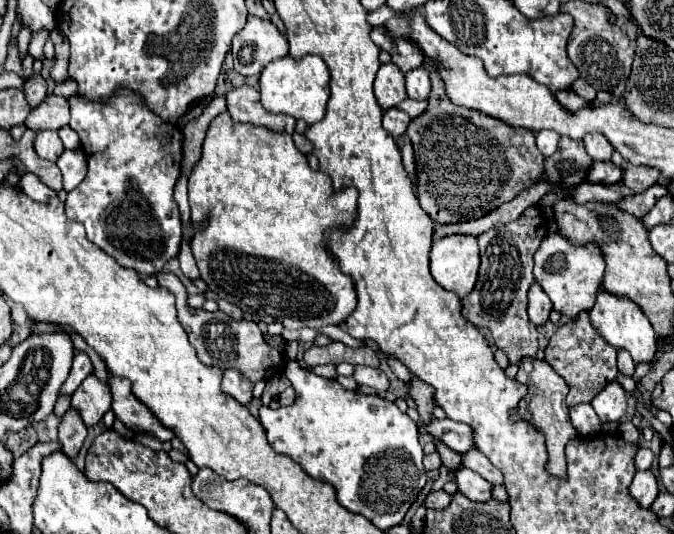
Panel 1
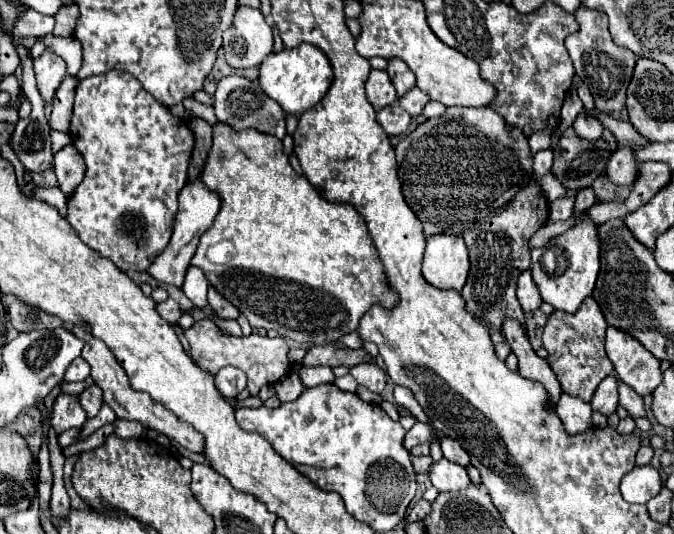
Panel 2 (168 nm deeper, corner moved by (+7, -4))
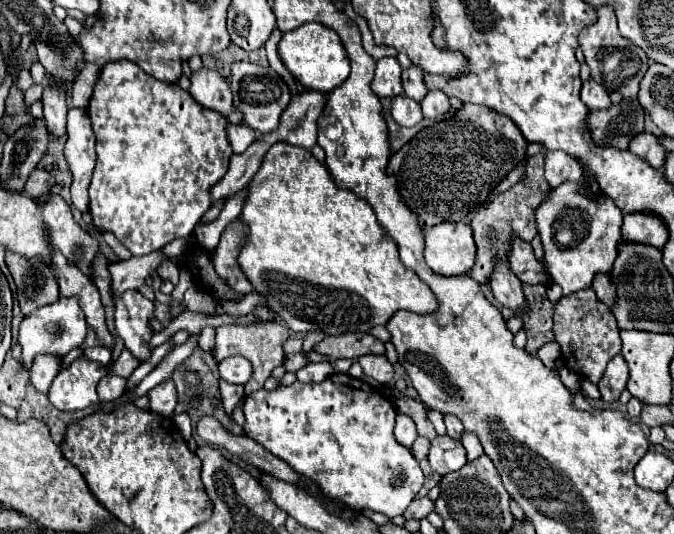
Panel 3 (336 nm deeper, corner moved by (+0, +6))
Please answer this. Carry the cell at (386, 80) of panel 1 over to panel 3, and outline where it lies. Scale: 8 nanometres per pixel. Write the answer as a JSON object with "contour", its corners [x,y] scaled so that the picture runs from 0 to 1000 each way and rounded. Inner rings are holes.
{"contour":[[[567,109],[558,112],[558,139],[552,150],[552,169],[561,184],[585,184],[596,176],[596,154],[593,154],[596,127],[588,109]]]}

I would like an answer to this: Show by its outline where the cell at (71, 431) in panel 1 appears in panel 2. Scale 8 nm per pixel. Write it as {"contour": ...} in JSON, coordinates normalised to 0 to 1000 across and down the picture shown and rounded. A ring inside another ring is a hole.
{"contour":[[[88,738],[79,760],[79,779],[76,779],[76,798],[85,813],[93,813],[96,805],[105,801],[120,801],[123,790],[129,787],[114,742],[99,742]]]}

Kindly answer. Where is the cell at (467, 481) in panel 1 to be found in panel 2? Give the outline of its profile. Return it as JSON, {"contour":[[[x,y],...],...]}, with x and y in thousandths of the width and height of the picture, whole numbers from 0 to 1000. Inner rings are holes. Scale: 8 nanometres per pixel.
{"contour":[[[660,858],[639,873],[636,891],[639,891],[642,910],[651,921],[678,921],[678,918],[687,918],[687,914],[693,914],[699,906],[693,880],[687,873],[681,873],[681,869],[669,869]]]}

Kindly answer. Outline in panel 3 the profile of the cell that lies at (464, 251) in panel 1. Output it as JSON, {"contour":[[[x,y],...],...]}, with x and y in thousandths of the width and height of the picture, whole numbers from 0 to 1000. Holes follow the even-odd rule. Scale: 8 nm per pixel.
{"contour":[[[656,416],[650,423],[641,423],[629,446],[629,483],[647,513],[680,517],[691,513],[703,498],[706,457],[697,419]]]}

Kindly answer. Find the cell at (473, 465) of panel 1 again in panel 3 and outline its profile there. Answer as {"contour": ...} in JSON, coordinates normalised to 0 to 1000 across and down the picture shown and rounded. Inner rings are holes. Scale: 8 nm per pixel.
{"contour":[[[662,775],[662,779],[659,779],[659,794],[662,794],[662,801],[665,801],[665,816],[682,820],[688,798],[685,798],[685,790],[682,790],[680,783],[674,783],[671,775]]]}

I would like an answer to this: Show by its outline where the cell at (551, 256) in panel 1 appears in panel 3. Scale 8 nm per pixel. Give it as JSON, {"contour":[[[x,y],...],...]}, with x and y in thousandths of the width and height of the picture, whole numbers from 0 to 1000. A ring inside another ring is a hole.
{"contour":[[[837,341],[822,352],[810,378],[795,390],[795,427],[807,457],[807,487],[813,513],[834,539],[837,551],[849,551],[878,536],[884,509],[905,509],[917,479],[917,453],[923,446],[923,393],[899,371],[899,378],[875,378],[866,363],[858,363],[858,345]]]}

